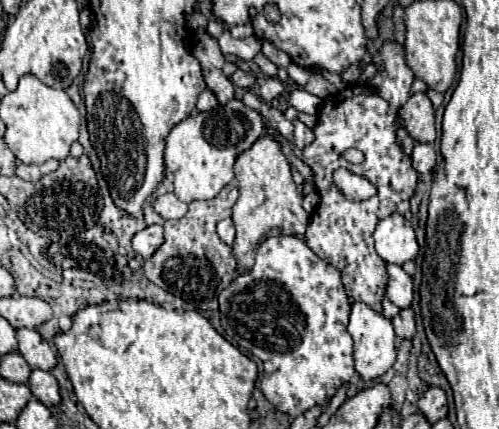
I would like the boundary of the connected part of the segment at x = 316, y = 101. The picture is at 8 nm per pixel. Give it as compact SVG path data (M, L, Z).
M293 88L289 94L289 104L297 110L297 112L305 112L305 114L317 114L319 106L321 106L321 98L309 94L303 88Z

